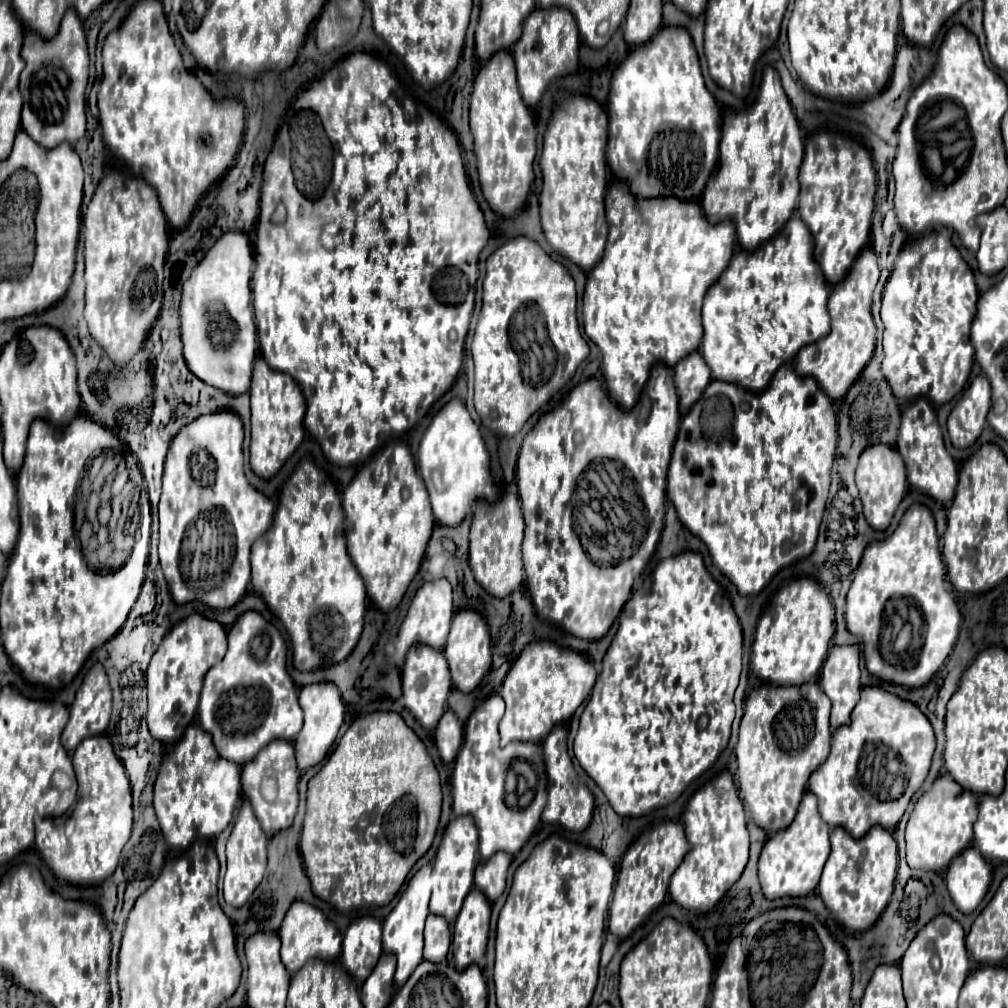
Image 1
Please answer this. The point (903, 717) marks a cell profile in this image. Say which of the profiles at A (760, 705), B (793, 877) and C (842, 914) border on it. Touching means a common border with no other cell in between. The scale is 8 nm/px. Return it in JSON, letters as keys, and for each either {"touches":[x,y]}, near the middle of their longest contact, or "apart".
{"A":{"touches":[823,763]},"B":{"touches":[818,809]},"C":{"touches":[862,836]}}

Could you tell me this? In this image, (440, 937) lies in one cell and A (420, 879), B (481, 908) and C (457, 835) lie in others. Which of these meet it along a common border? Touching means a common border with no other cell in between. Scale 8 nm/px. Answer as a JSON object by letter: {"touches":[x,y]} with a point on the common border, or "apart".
{"A":{"touches":[422,936]},"B":{"touches":[450,940]},"C":{"touches":[442,917]}}

